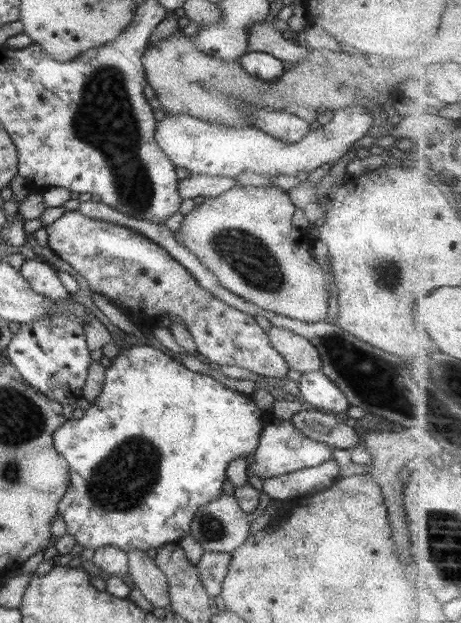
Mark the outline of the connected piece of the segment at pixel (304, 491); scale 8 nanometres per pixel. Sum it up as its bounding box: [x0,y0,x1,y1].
[262,459,339,502]

